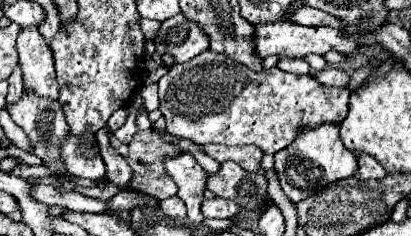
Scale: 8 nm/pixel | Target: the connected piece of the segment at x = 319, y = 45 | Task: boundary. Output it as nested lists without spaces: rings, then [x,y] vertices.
[[[275,21],[275,23],[261,23],[255,25],[255,35],[253,35],[253,45],[255,45],[255,55],[257,57],[305,57],[309,53],[323,55],[327,51],[339,51],[339,53],[353,53],[355,51],[355,41],[341,37],[337,29],[331,27],[303,27],[291,21]]]

